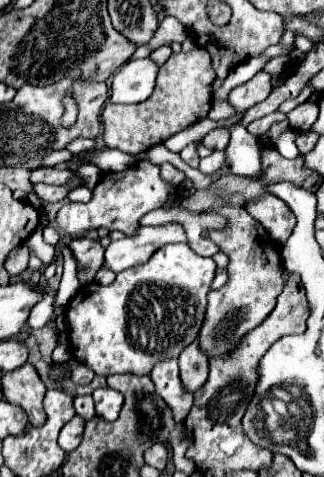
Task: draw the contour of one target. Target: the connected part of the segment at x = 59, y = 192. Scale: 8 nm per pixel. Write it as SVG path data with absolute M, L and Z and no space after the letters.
M75 181L73 185L67 185L67 187L55 187L55 185L37 183L37 185L33 187L33 191L37 193L37 197L39 197L43 203L57 203L57 201L61 201L61 199L67 195L67 191L73 189L73 187L79 187L79 183Z

